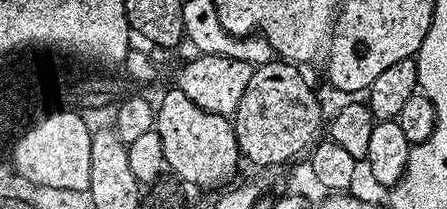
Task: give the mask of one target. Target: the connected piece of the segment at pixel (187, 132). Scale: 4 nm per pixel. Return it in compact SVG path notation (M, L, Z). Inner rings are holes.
M169 88L155 109L155 129L159 140L163 140L165 165L181 182L190 187L217 186L236 172L237 162L242 161L241 149L237 146L233 123L228 117L204 111L176 88Z

